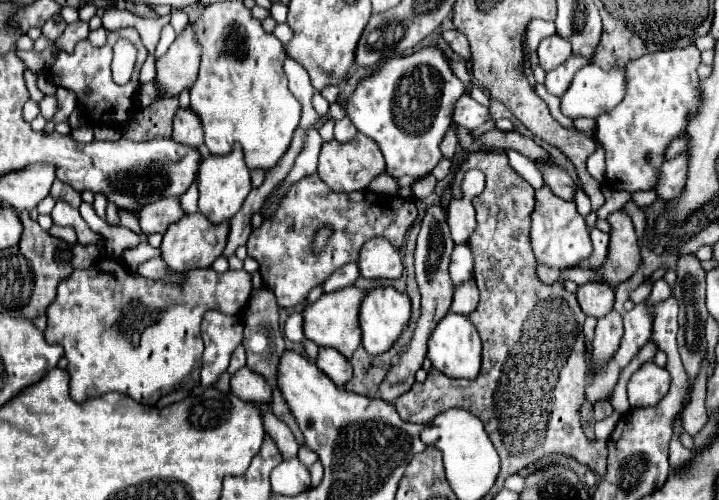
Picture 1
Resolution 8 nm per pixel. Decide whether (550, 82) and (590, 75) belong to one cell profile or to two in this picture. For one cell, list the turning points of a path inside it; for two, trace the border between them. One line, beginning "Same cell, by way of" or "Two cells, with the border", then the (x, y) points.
Two cells, with the border (560, 97), (569, 89), (575, 74), (590, 63)

